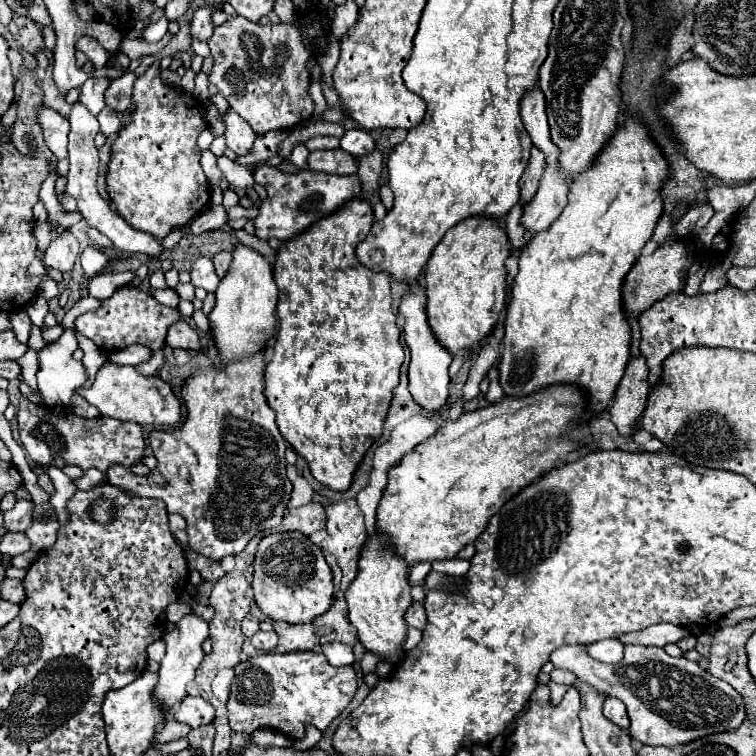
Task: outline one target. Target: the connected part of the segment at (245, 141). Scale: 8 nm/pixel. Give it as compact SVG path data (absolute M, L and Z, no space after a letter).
M209 103L205 107L205 119L207 119L207 123L211 123L215 119L221 119L225 123L227 147L233 149L237 155L245 155L251 151L255 133L239 115L235 115L235 111L231 111L231 107L227 111L219 111L215 105Z

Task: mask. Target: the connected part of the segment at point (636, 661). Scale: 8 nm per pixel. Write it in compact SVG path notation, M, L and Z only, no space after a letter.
M563 645L551 653L551 663L559 669L567 669L575 673L579 679L591 683L605 695L617 697L625 703L631 725L629 735L643 743L643 745L663 745L663 747L675 747L683 743L691 743L695 739L703 739L715 733L727 733L735 731L735 727L741 727L745 721L745 701L743 697L721 679L715 679L711 673L703 671L699 663L693 663L685 657L671 657L665 653L665 649L659 647L645 647L645 645L627 645L625 657L615 665L605 665L589 657L587 647L583 645Z

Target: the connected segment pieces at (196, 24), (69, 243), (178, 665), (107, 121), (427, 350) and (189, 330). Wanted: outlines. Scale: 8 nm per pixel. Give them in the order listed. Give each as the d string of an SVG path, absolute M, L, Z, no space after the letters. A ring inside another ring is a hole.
M199 7L193 15L193 21L189 25L191 37L199 41L209 41L213 35L213 25L211 25L211 9L209 7Z
M65 231L63 235L59 235L49 243L43 263L65 273L73 269L77 255L79 255L79 241L69 231Z
M185 615L179 623L177 623L177 629L171 631L171 633L165 633L163 639L167 643L167 653L161 661L161 667L159 667L159 681L153 689L153 699L155 703L161 707L163 715L165 715L165 721L167 719L173 719L175 715L175 707L181 703L181 699L187 695L187 685L195 679L195 671L199 669L201 661L203 661L203 649L201 649L201 643L209 637L209 627L203 619L199 619L197 615Z
M105 107L105 109L97 115L97 119L99 119L99 123L101 123L101 133L103 133L105 137L111 137L113 133L119 133L121 125L119 125L117 113L111 111L109 107Z
M405 295L401 305L399 305L399 311L401 315L405 317L405 343L409 345L409 351L411 351L411 363L409 363L409 391L415 399L417 405L421 405L423 409L431 411L431 413L437 413L441 411L445 405L447 405L447 399L449 399L449 365L453 361L453 357L449 355L447 349L443 349L431 329L427 327L427 313L425 313L425 295Z
M179 321L173 323L167 331L167 345L173 349L193 349L201 353L201 345L199 345L199 335L197 331L187 323L187 321Z

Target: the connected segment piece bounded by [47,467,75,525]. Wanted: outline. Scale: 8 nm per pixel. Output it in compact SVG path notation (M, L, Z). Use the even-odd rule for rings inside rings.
M49 467L47 469L53 485L55 485L55 495L51 497L51 505L53 509L57 511L57 517L59 517L59 523L63 525L67 521L67 513L65 513L65 503L67 499L75 493L75 485L71 483L71 479L59 469L59 467Z

